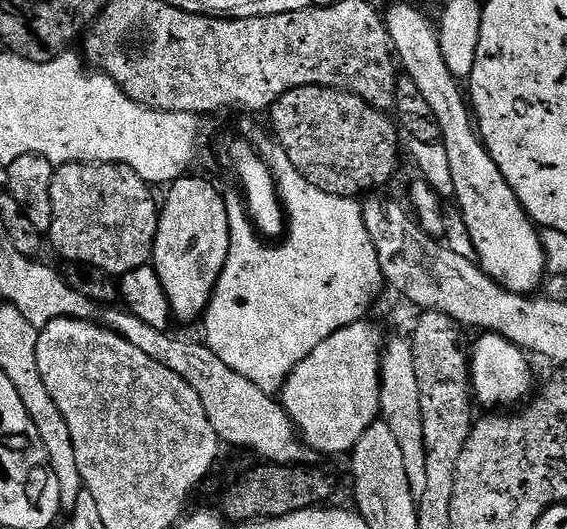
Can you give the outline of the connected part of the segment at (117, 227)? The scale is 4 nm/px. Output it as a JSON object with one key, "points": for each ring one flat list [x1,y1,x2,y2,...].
{"points":[[73,161,54,170,52,179,52,227,48,241,67,262,79,261,104,271,121,275,150,265,154,255,158,230,159,202,154,202,155,190,140,179,136,171,127,165,104,165,88,161]]}

